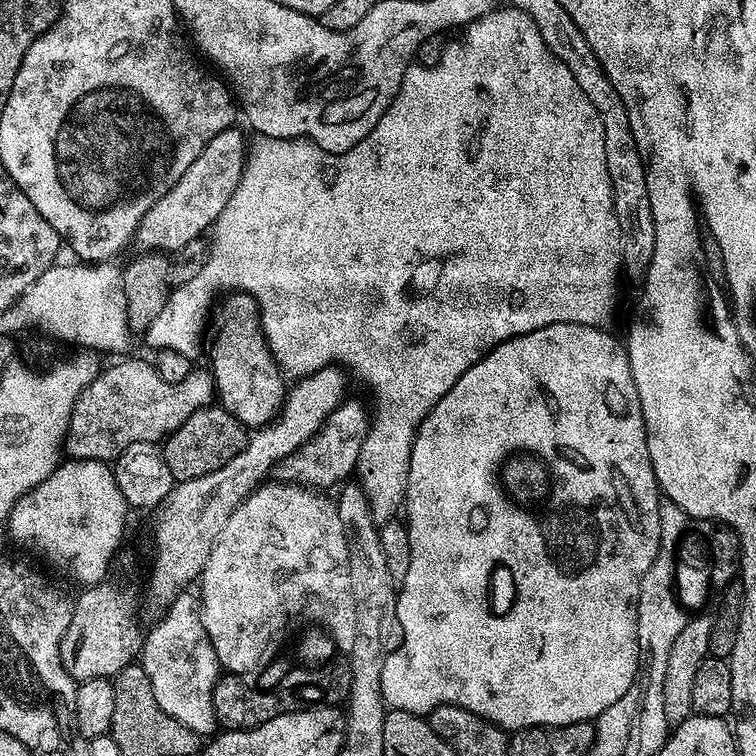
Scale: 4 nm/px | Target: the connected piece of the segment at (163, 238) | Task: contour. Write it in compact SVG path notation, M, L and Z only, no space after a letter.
M233 126L212 136L202 154L190 162L190 170L186 170L186 174L182 174L182 178L178 178L178 182L174 182L174 186L170 186L170 190L146 210L134 239L141 253L178 253L192 239L203 237L216 223L218 214L222 214L226 202L230 202L230 194L234 194L244 173L246 140L244 144L244 136L238 128Z

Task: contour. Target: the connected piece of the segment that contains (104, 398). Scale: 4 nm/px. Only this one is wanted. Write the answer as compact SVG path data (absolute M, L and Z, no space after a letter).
M124 360L121 364L112 364L108 369L98 371L89 379L87 388L76 399L68 432L64 435L63 451L74 460L102 460L115 461L116 457L126 450L134 442L150 442L156 444L163 441L171 432L178 430L190 414L209 407L213 403L216 394L216 384L212 380L211 371L193 370L182 382L162 382L158 378L155 367L144 360Z

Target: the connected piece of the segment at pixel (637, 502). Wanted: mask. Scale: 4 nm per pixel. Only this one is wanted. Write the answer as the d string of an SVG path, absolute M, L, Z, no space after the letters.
M562 322L561 324L551 324L542 326L538 330L530 330L521 336L512 336L508 340L503 340L497 348L487 352L477 364L470 366L454 386L445 396L428 411L428 417L420 423L420 429L416 431L416 437L412 443L412 453L410 454L410 474L408 475L408 494L406 497L406 523L410 534L410 570L406 570L406 578L398 586L396 594L396 609L398 610L398 622L400 623L400 642L382 666L380 681L382 682L382 694L384 695L385 705L389 709L397 708L413 712L415 716L424 716L434 711L443 704L453 704L462 706L482 718L486 718L491 724L505 730L515 730L518 728L557 728L566 726L574 722L583 720L592 722L600 716L630 686L636 681L636 672L640 668L640 651L638 650L638 622L636 621L636 607L638 606L638 590L642 586L642 574L650 570L650 565L654 563L654 558L658 558L660 549L660 519L658 510L662 493L654 466L650 462L650 450L646 446L646 426L642 418L642 406L638 398L638 390L634 386L634 374L630 370L630 358L628 349L623 343L620 344L611 336L611 331L594 326L582 326L581 324L571 324Z

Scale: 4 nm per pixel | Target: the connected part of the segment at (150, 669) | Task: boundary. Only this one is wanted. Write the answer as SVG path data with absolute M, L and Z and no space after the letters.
M188 590L179 592L161 615L165 616L152 629L147 629L138 660L150 678L150 690L154 690L158 706L162 706L170 718L182 722L182 726L208 738L218 728L212 695L222 669L200 621L200 601L190 593Z

